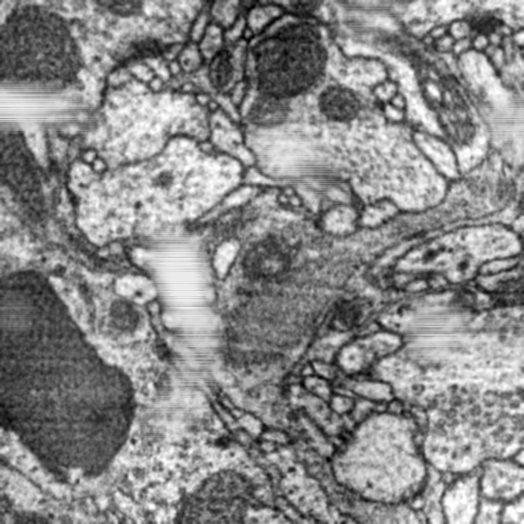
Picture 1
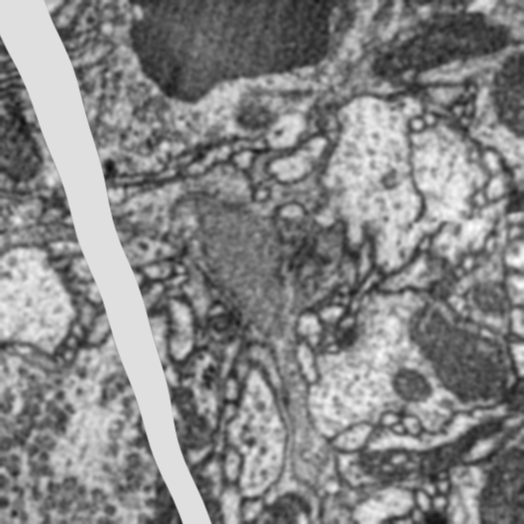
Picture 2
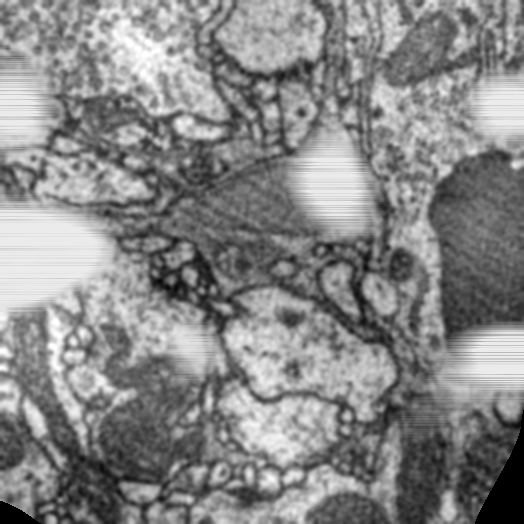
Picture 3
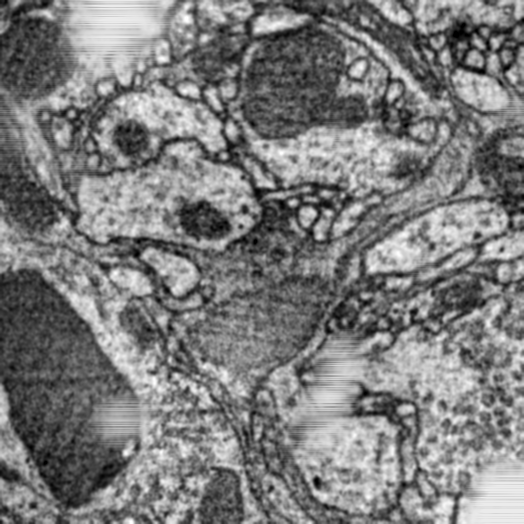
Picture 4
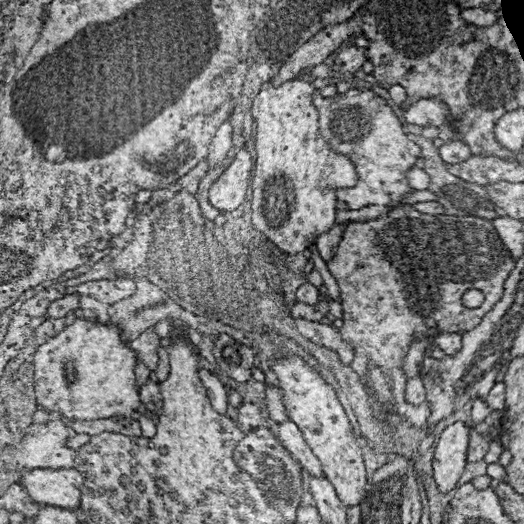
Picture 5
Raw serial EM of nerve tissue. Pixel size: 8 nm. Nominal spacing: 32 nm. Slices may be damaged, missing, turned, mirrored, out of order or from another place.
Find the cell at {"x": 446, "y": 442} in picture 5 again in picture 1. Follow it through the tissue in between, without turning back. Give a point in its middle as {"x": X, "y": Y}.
{"x": 481, "y": 78}

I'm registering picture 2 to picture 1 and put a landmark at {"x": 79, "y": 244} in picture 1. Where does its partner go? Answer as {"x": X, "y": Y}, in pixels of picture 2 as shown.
{"x": 344, "y": 97}

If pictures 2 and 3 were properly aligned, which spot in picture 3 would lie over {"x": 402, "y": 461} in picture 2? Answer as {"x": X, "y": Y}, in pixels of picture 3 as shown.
{"x": 33, "y": 334}

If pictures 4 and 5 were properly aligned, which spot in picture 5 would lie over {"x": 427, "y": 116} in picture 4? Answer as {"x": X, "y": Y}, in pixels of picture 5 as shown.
{"x": 427, "y": 394}

